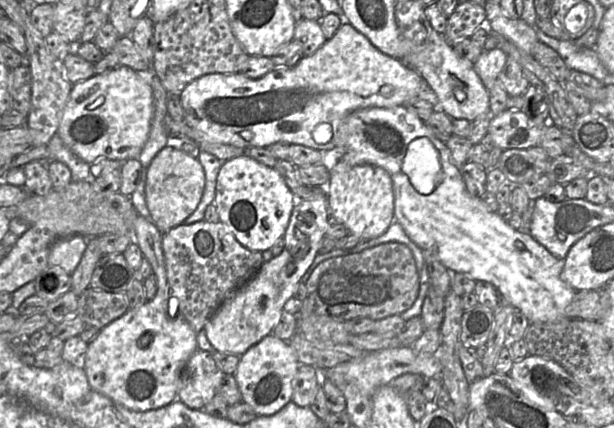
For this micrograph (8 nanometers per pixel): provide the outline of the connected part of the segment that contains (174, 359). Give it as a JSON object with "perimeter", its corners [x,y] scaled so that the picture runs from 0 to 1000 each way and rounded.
{"perimeter":[[[226,500],[218,530],[221,570],[244,612],[256,652],[256,685],[248,701],[238,703],[226,717],[210,720],[197,741],[166,766],[155,792],[143,804],[142,820],[130,846],[147,902],[156,916],[215,960],[246,960],[292,937],[288,932],[295,867],[308,836],[322,818],[321,778],[295,736],[288,736],[287,743],[274,736],[277,694],[264,565],[265,547],[248,512]]]}

